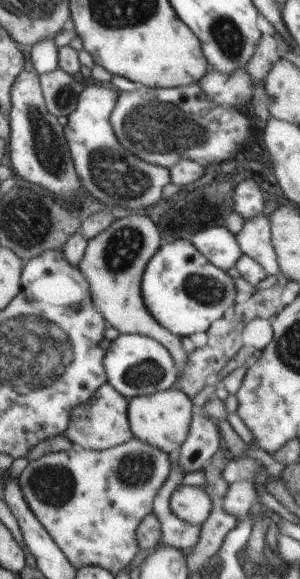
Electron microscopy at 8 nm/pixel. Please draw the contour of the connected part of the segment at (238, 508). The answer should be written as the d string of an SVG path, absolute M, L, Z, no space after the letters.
M240 480L229 485L224 497L224 510L230 516L234 516L236 521L246 520L246 516L255 504L262 504L262 502L252 482Z

